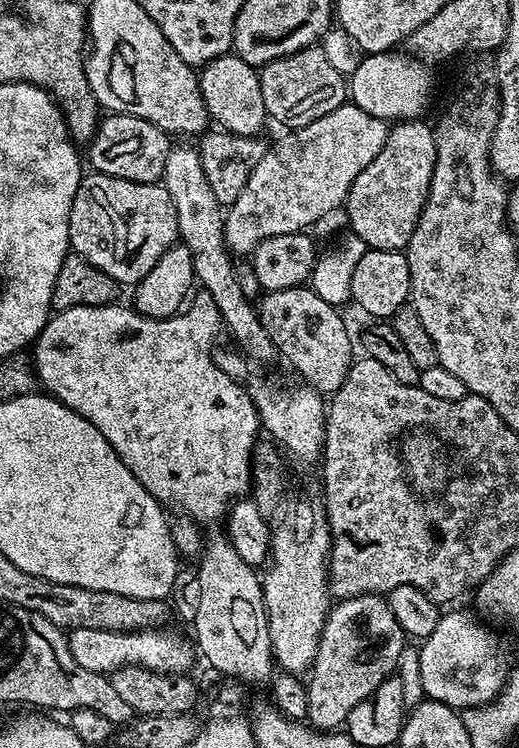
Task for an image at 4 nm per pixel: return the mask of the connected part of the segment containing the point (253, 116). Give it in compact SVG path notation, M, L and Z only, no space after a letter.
M235 54L219 56L199 69L200 93L206 102L206 110L213 121L216 120L225 132L243 136L260 136L264 120L269 119L266 102L262 102L260 73L253 65L242 62Z

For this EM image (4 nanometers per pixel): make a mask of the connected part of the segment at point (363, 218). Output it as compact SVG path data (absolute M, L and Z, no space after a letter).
M409 119L396 122L388 129L386 146L378 150L378 158L354 178L348 191L346 209L348 208L348 224L350 232L365 243L368 250L390 250L398 252L407 249L410 238L418 226L418 218L424 209L424 203L430 190L430 178L434 174L436 165L436 133L431 127L423 124L424 120Z

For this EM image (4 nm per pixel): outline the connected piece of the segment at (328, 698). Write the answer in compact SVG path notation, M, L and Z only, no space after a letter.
M383 595L337 599L328 609L316 657L306 680L307 723L321 732L347 725L350 710L354 710L362 698L370 698L370 694L395 673L398 654L402 654L405 646L404 632Z

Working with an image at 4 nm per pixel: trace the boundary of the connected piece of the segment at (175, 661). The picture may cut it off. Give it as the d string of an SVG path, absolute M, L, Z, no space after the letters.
M74 628L67 633L66 639L68 642L68 649L70 650L70 654L74 654L74 662L78 662L78 666L86 666L86 670L90 670L91 672L111 674L118 671L120 668L125 668L126 666L134 666L137 664L138 666L149 668L155 672L171 672L173 674L187 673L189 671L188 667L190 667L192 664L192 652L194 656L193 645L191 643L188 643L189 645L184 644L178 635L168 631L169 630L149 630L146 632L107 632L106 630L86 630L85 628Z

